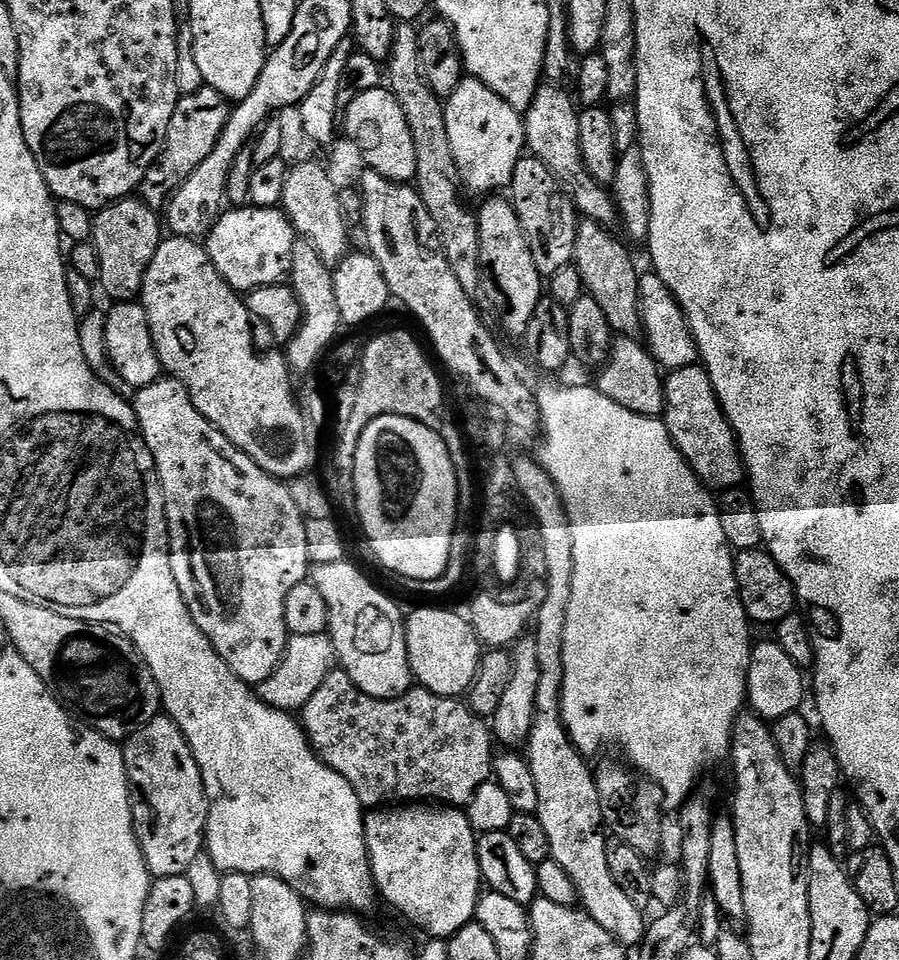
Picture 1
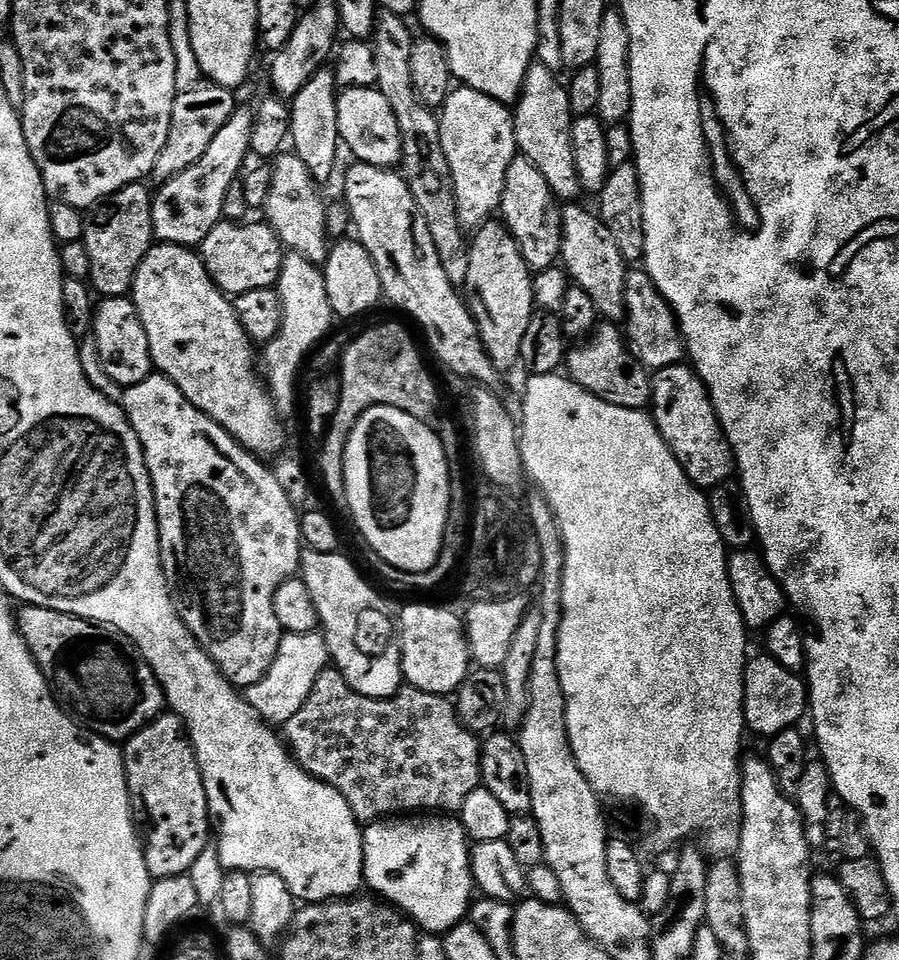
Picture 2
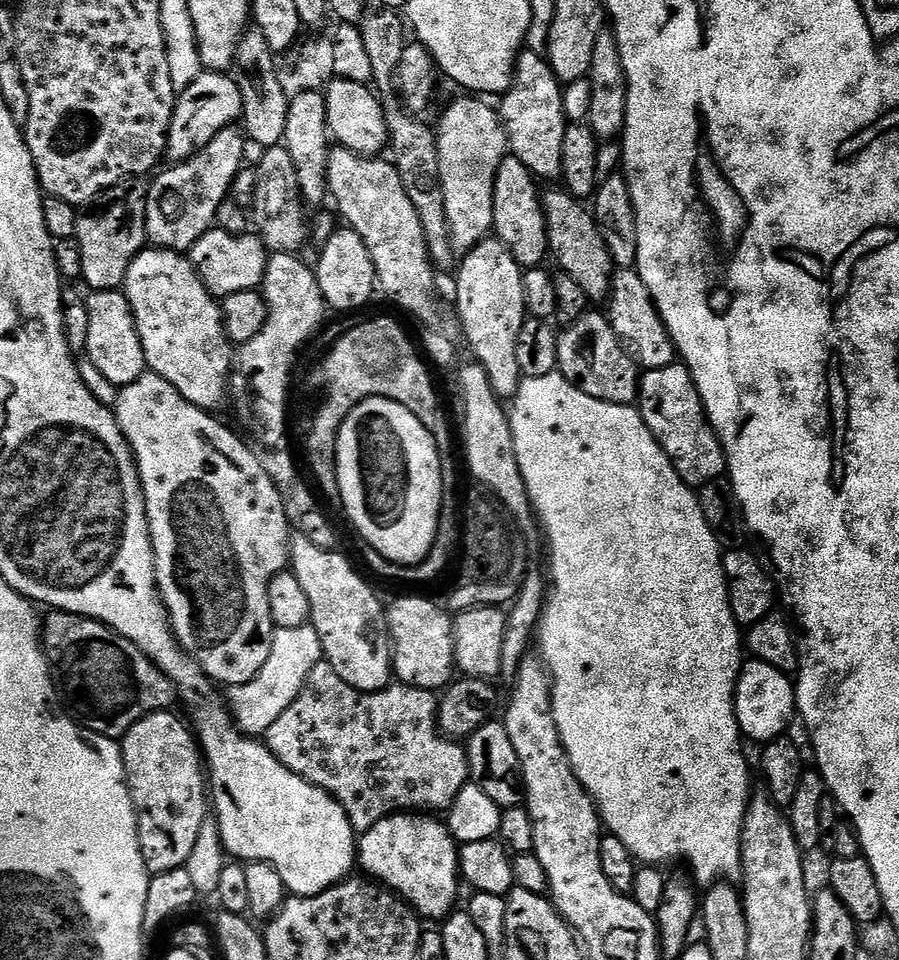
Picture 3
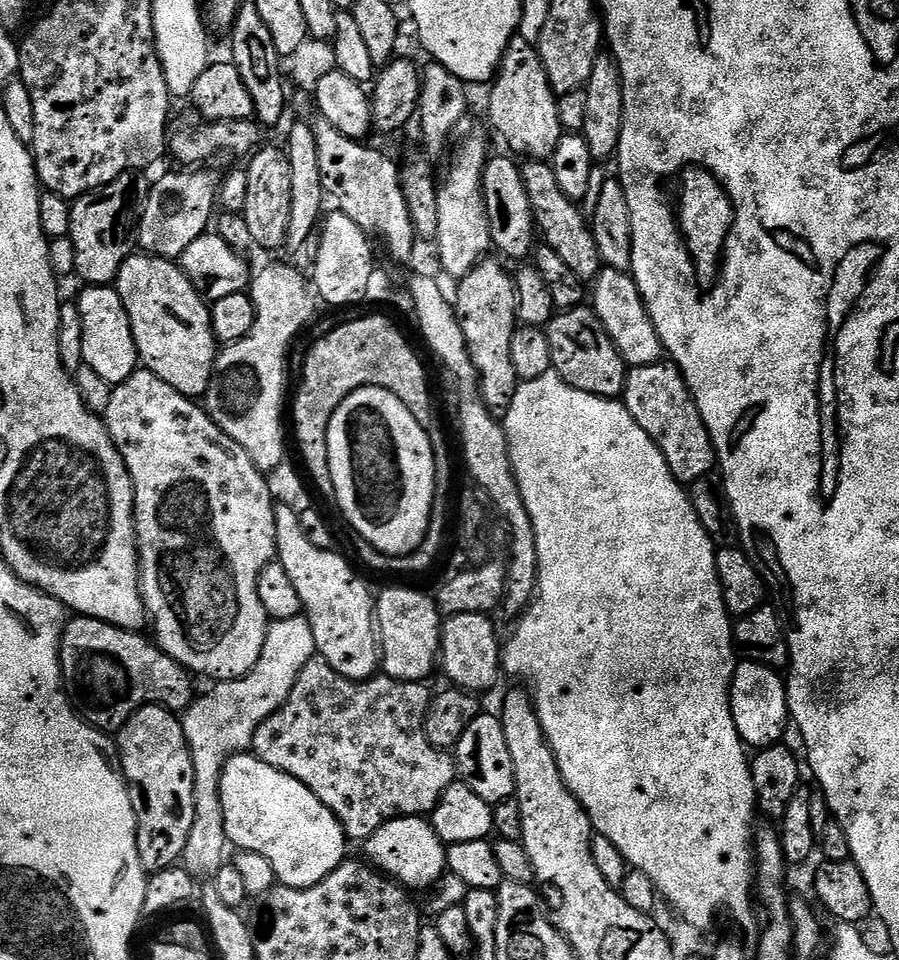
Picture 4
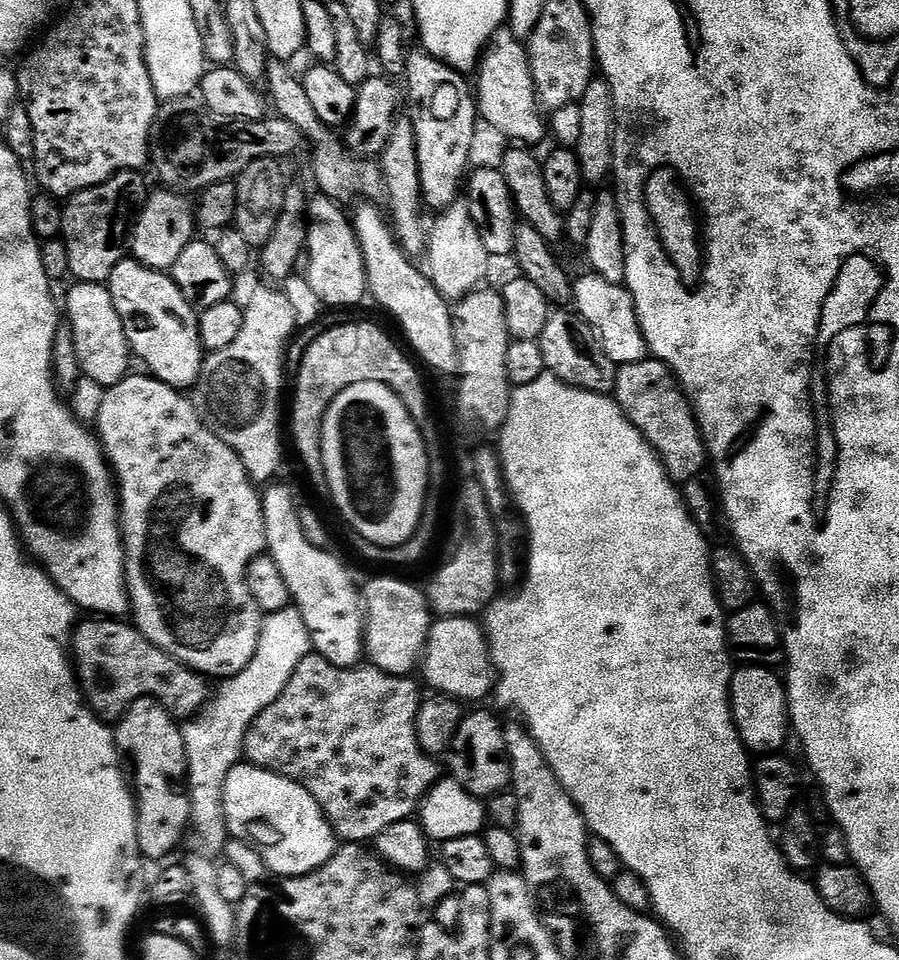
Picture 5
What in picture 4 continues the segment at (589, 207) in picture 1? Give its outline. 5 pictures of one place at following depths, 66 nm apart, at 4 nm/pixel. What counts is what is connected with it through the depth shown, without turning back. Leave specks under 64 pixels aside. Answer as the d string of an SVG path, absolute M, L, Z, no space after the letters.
M513 39L504 51L504 61L491 81L491 88L488 120L493 130L513 148L511 151L517 157L524 156L529 161L551 161L562 129L558 122L558 96L552 91L539 51L525 40Z

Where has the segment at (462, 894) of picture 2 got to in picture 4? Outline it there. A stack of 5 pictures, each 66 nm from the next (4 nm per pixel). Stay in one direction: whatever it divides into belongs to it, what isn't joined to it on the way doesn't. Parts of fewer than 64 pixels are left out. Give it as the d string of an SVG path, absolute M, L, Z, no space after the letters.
M400 816L386 822L372 837L363 841L363 855L379 871L399 882L405 889L428 888L439 884L448 867L448 849L434 830L431 819L423 816Z

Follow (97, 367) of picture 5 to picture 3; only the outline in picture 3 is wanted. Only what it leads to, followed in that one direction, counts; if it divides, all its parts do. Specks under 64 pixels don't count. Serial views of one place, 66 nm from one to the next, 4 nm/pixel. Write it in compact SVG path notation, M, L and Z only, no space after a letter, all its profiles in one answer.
M123 291L92 292L86 300L90 314L90 334L86 338L86 358L98 366L106 382L114 382L121 389L145 375L146 365L142 338L138 338L136 319Z

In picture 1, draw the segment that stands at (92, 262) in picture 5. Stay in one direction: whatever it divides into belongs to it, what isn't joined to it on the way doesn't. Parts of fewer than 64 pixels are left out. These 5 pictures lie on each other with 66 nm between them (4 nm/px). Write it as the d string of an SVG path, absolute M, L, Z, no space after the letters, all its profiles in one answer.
M125 198L115 200L105 208L99 209L92 218L91 243L98 250L98 266L100 267L99 287L104 287L104 292L116 302L132 302L139 297L144 288L146 270L150 262L154 262L154 254L158 250L162 239L162 220L157 209L151 208L146 201L139 198Z

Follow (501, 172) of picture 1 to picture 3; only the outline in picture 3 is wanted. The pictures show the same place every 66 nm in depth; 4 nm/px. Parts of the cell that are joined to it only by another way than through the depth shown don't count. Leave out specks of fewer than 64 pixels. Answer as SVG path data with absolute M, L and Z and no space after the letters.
M472 94L461 95L461 100L456 100L444 112L440 120L440 128L435 129L436 145L438 146L438 162L440 163L440 181L442 194L446 202L446 222L448 233L452 239L452 246L457 253L468 252L478 246L483 240L489 239L493 231L494 222L494 182L498 174L498 166L509 155L508 135L500 122L499 111L492 108L483 99Z

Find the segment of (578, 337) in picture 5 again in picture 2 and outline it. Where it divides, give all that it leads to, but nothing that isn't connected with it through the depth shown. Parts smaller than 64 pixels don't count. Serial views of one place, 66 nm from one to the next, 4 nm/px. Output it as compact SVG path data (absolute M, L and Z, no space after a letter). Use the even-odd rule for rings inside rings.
M597 323L586 342L580 342L576 349L566 356L567 375L578 386L585 388L598 399L610 402L614 406L644 410L652 402L652 376L628 347L625 337L616 333L615 323ZM588 343L588 344L584 344ZM568 368L568 369L567 369Z

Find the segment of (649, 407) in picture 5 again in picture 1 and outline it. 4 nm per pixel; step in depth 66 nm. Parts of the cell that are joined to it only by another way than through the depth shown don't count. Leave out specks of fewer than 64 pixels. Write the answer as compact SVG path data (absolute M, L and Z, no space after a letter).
M699 363L690 366L682 366L681 368L671 369L667 373L664 382L664 415L662 417L664 425L668 428L668 433L672 441L676 443L676 449L684 456L685 462L692 467L694 474L699 478L700 483L712 490L723 490L725 488L738 488L745 483L746 473L744 471L744 456L740 453L740 443L736 440L736 431L730 426L730 422L726 418L726 414L720 405L718 394L714 390L714 382L710 382L710 374Z

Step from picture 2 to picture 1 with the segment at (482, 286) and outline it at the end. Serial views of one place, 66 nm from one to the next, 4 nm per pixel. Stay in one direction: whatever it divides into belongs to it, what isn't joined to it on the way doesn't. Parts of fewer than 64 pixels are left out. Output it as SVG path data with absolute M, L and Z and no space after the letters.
M492 194L476 212L478 222L478 242L480 243L480 266L483 275L496 283L498 291L504 295L504 305L500 308L501 324L514 336L527 337L528 327L534 318L534 310L539 306L546 292L546 284L538 266L534 266L534 254L530 254L530 242L522 230L522 222L514 210L511 199Z

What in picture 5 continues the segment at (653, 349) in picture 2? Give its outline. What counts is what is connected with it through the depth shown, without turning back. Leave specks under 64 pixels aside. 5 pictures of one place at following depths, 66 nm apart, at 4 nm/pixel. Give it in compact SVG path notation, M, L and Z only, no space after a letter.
M585 271L585 276L576 276L572 285L572 304L576 315L591 326L600 348L614 365L633 364L649 359L648 343L640 329L636 307L624 284L606 282L597 272Z

